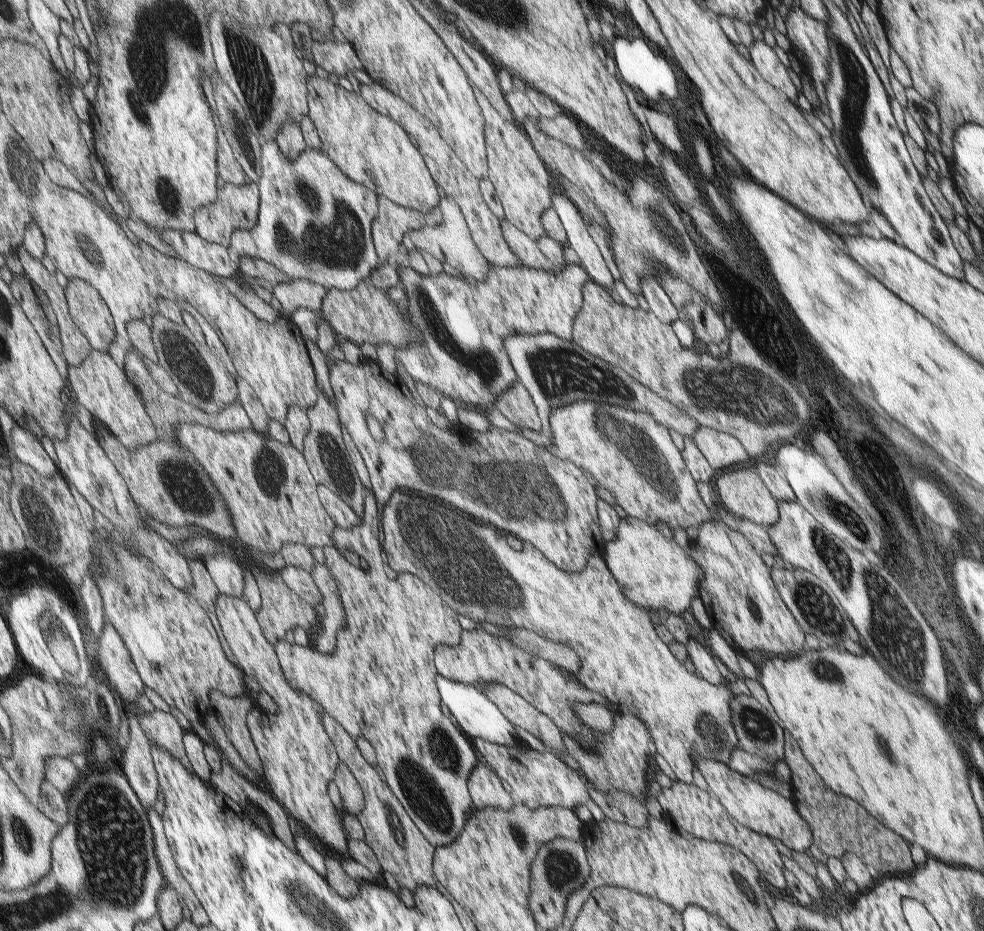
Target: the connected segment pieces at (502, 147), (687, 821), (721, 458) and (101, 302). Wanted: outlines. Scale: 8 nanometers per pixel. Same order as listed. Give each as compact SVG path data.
M473 87L473 90L482 110L482 116L485 117L488 177L500 198L505 220L536 241L546 235L540 220L543 212L552 207L549 170L538 156L524 129L516 122L504 120L478 88Z
M673 780L670 788L663 788L662 792L656 796L661 808L666 814L672 816L672 820L683 828L686 832L702 840L719 842L737 848L744 856L750 858L752 864L762 872L762 876L768 880L775 891L786 888L786 878L784 878L784 864L778 854L776 844L758 832L754 832L738 821L717 797L697 787L684 782Z
M699 426L692 437L698 450L702 452L714 471L748 462L748 453L744 450L744 446L730 434Z
M76 278L65 282L70 302L70 310L74 314L76 324L82 328L95 350L110 352L110 346L116 342L117 324L109 304L102 293L90 281Z

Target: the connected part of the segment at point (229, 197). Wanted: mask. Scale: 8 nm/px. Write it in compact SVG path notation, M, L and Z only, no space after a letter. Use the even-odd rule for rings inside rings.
M252 180L246 186L236 186L236 184L223 182L220 187L219 201L201 208L196 215L198 233L202 238L226 249L232 244L232 234L236 230L252 231L258 226L260 214L262 214L260 210L262 210L262 192L259 184Z

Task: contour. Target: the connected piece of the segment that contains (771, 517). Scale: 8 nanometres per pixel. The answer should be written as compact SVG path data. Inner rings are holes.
M728 470L715 479L718 497L735 517L767 528L778 522L782 504L772 496L756 470Z

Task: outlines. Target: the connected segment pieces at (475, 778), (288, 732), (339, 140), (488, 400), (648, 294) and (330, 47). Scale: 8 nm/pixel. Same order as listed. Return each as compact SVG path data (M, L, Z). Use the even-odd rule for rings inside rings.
M480 761L474 768L473 774L468 778L468 790L473 796L474 806L477 810L482 808L496 808L502 806L502 782L496 780L486 762Z
M218 595L217 625L231 655L239 660L244 672L254 677L261 688L278 702L280 714L264 712L255 706L248 714L248 728L258 748L264 773L276 798L286 806L302 827L316 834L324 844L347 854L344 813L330 798L328 784L335 781L342 764L322 714L324 706L306 692L298 692L286 678L277 647L270 642L255 608L243 598Z
M315 75L310 77L310 110L324 150L350 180L371 188L378 196L386 197L395 205L424 214L441 202L436 178L405 129L378 112L361 96L348 92L340 83L334 84L332 80Z
M522 264L514 267L490 265L488 276L484 281L475 281L474 279L466 278L466 276L463 275L453 276L444 271L436 275L423 275L422 273L414 271L410 266L398 266L398 274L400 274L400 280L408 298L408 306L406 306L404 316L406 316L406 320L408 320L412 326L416 326L416 328L420 330L422 342L418 342L418 344L408 344L408 346L404 346L404 348L396 349L395 360L402 362L402 365L406 368L406 372L408 372L418 384L428 385L440 395L448 396L458 404L461 404L464 407L470 407L471 409L474 409L476 406L480 406L480 408L484 409L486 406L490 406L490 404L495 404L498 402L498 398L500 398L502 392L506 392L508 388L519 383L514 364L510 362L510 356L508 356L506 352L506 336L510 336L510 334L554 334L554 336L558 336L558 338L562 338L562 340L573 341L572 329L574 318L578 316L578 312L582 310L582 305L584 304L582 288L584 288L584 284L590 280L589 273L586 272L586 269L582 265L578 266L578 264L566 264L565 266L554 270L554 272L531 269Z
M644 276L640 280L640 288L642 288L641 294L648 302L649 310L666 324L672 324L673 321L682 317L676 306L672 304L670 297L662 290L662 286L653 276Z
M313 42L312 49L315 56L315 63L322 66L330 74L338 78L347 76L347 72L365 70L362 62L356 60L354 49L346 42Z

